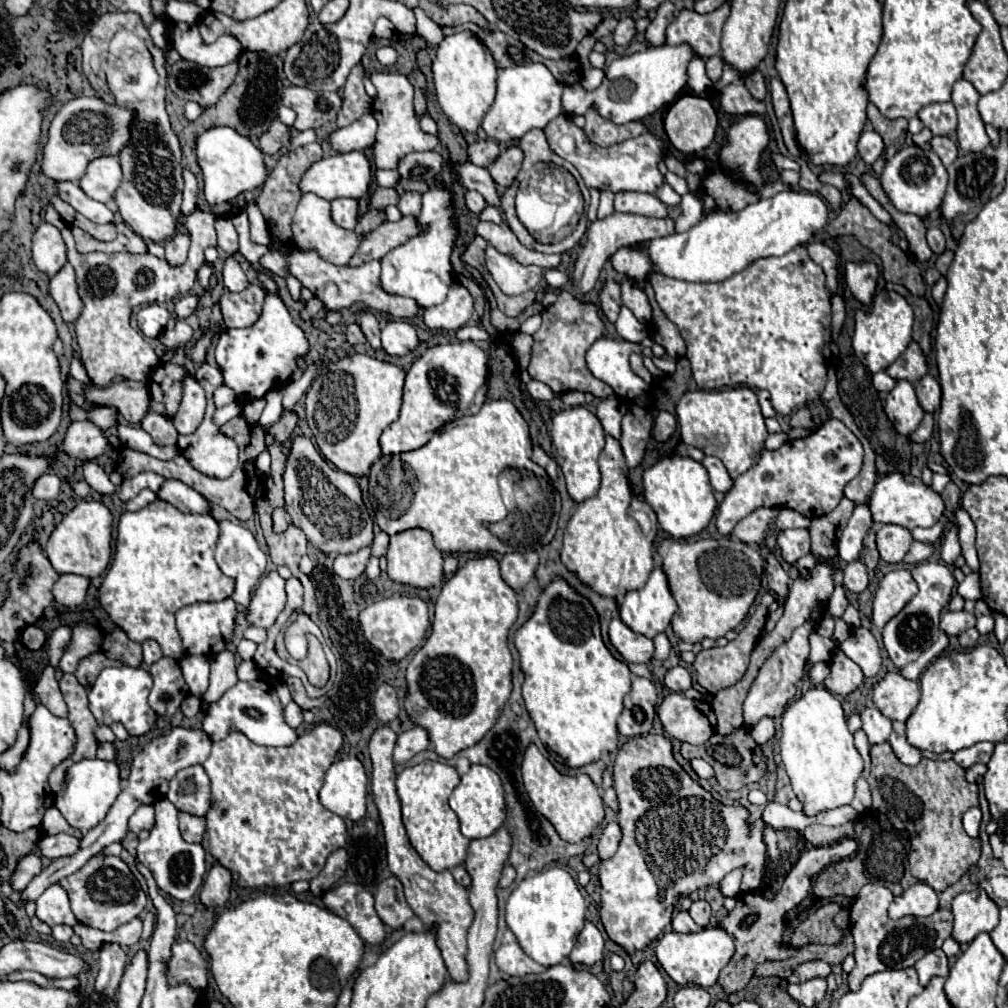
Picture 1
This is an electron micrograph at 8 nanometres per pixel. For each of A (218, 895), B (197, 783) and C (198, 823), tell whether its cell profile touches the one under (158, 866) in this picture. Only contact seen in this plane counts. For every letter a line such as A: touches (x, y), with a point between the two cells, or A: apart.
A: touches (202, 882)
B: touches (172, 804)
C: touches (180, 832)

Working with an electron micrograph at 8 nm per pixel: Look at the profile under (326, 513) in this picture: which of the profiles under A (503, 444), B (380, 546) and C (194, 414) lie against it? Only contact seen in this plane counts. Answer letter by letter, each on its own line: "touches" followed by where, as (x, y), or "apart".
A: touches (373, 520)
B: touches (373, 537)
C: apart

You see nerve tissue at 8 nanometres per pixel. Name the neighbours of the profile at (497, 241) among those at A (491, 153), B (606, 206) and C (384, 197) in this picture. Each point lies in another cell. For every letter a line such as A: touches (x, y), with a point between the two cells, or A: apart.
A: apart
B: apart
C: apart

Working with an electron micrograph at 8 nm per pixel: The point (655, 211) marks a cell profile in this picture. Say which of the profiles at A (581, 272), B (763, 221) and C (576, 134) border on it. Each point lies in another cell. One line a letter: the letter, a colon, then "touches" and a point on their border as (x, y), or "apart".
A: touches (642, 215)
B: apart
C: touches (635, 190)

